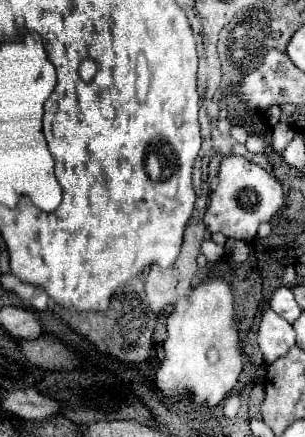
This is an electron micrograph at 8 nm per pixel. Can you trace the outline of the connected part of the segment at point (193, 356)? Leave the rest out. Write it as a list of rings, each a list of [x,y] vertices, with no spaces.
[[[223,277],[205,279],[187,297],[181,297],[167,319],[167,337],[163,341],[165,357],[155,369],[155,385],[171,401],[187,401],[213,409],[237,385],[243,369],[239,343],[239,315],[233,307],[235,295]]]

